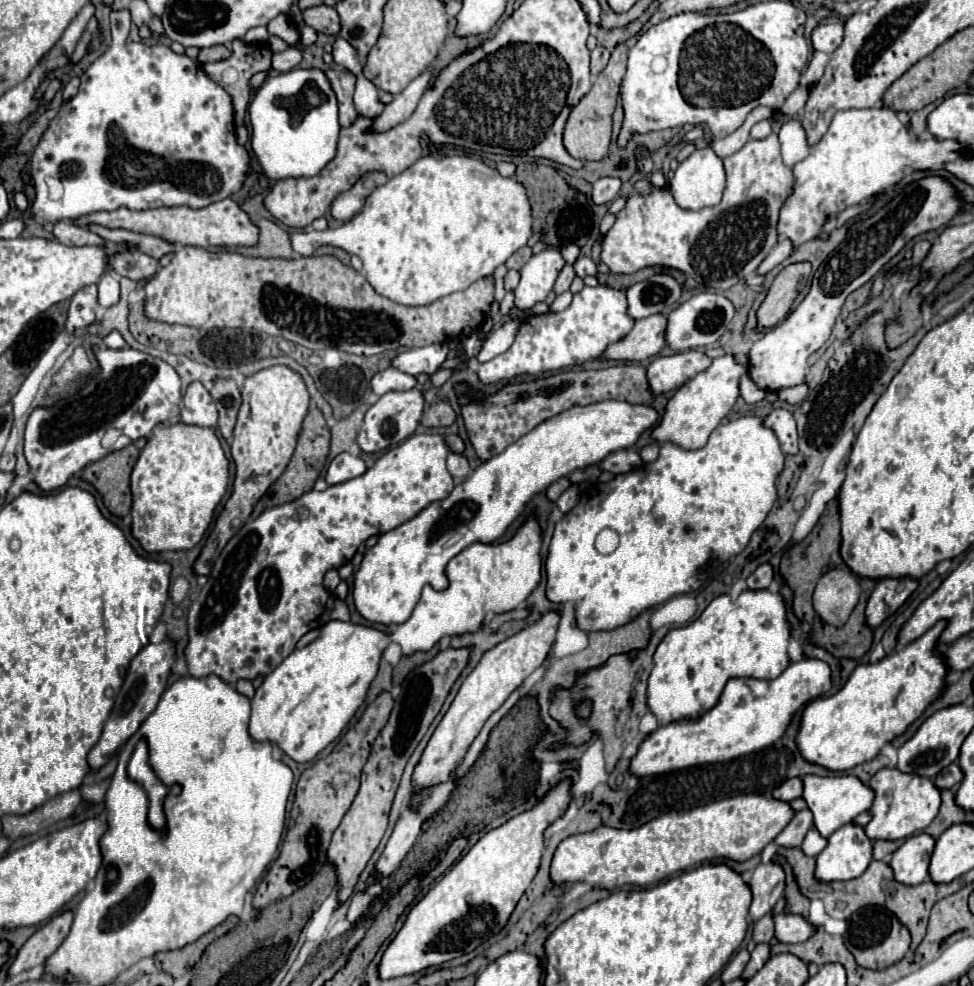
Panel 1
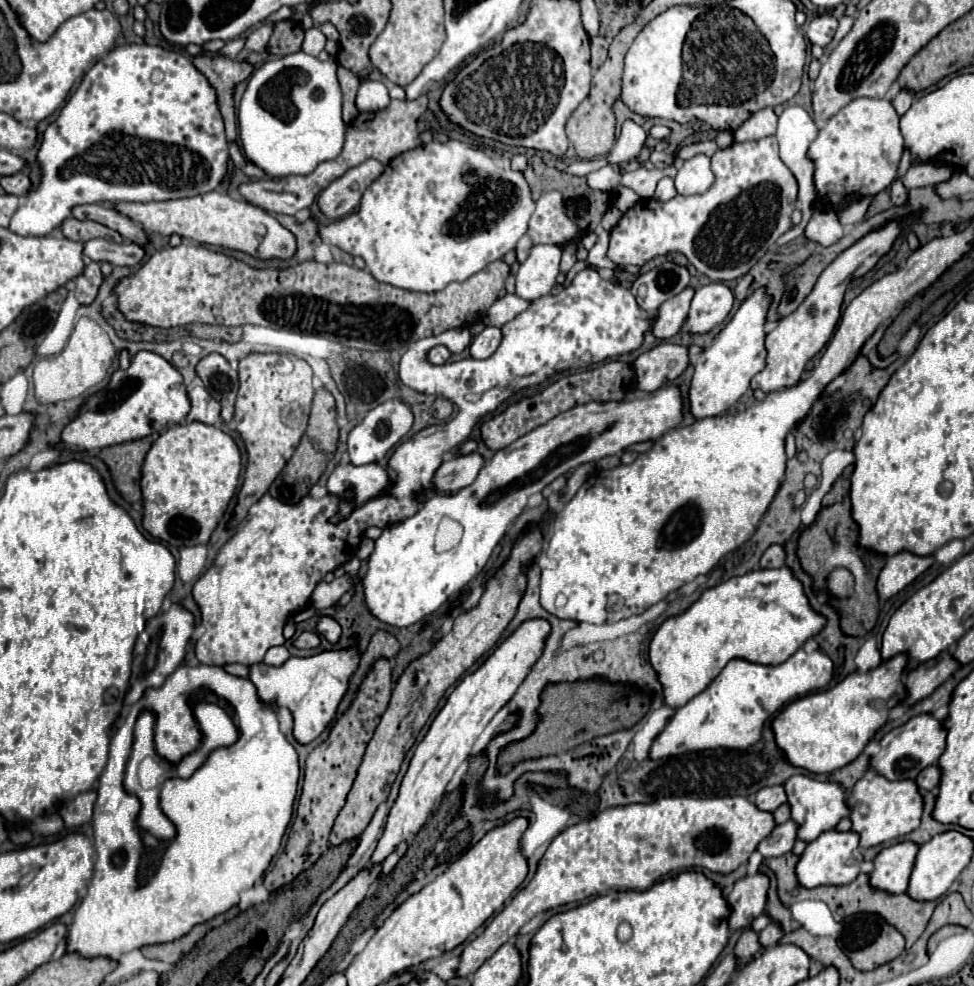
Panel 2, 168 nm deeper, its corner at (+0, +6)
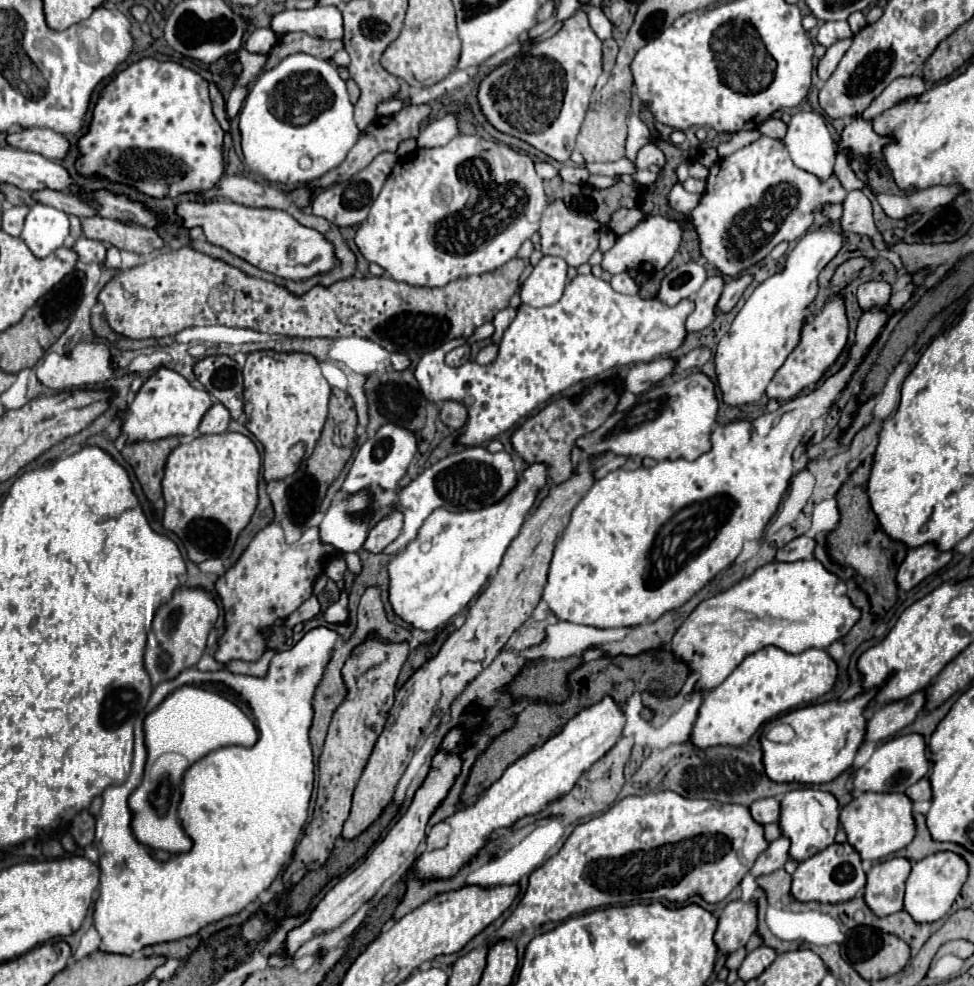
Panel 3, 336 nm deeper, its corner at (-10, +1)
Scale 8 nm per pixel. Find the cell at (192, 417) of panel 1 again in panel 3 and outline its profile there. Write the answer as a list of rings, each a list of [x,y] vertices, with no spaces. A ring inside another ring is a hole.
[[[215,402],[215,404],[207,410],[207,414],[203,416],[203,420],[201,420],[201,424],[199,424],[199,432],[201,432],[201,434],[221,434],[221,432],[227,430],[229,420],[231,420],[229,410],[227,410],[223,404]]]

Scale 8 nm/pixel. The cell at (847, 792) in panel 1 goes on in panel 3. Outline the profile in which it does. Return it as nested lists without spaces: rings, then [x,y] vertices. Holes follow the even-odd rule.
[[[799,788],[791,790],[781,798],[781,814],[779,814],[781,836],[789,838],[789,858],[795,862],[803,862],[813,854],[825,850],[833,844],[833,838],[839,828],[839,806],[833,794],[815,790],[815,788]]]

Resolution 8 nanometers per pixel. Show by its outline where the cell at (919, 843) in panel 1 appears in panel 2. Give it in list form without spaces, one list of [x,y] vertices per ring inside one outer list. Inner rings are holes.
[[[899,841],[891,847],[885,847],[875,857],[875,869],[871,871],[871,885],[893,895],[905,893],[917,851],[919,843],[915,841]]]

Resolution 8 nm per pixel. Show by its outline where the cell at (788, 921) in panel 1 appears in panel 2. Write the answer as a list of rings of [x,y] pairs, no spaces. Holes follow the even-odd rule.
[[[777,921],[769,923],[761,933],[759,933],[759,943],[763,947],[771,947],[775,943],[779,943],[779,939],[783,937],[783,931],[781,931],[781,925]]]

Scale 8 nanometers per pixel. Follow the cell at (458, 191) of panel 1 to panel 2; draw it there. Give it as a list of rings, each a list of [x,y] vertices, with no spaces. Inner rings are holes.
[[[431,141],[395,157],[381,177],[367,187],[359,211],[321,225],[319,237],[323,243],[335,245],[353,257],[363,257],[371,275],[381,283],[407,291],[437,293],[453,281],[469,279],[509,253],[527,233],[533,211],[535,203],[529,185],[523,173],[509,167],[507,157],[489,155],[461,141]]]

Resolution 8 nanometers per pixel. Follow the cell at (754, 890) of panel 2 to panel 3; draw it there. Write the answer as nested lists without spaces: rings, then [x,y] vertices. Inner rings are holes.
[[[735,900],[723,908],[717,920],[717,930],[715,930],[713,940],[721,954],[731,954],[743,948],[755,930],[757,930],[755,902]]]

